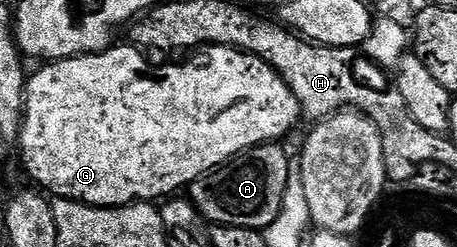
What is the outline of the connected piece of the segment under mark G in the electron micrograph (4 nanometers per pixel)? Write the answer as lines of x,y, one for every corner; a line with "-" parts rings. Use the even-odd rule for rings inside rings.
128,43
114,44
112,47
104,49
101,53
83,53
79,57
64,57
61,61
50,61
40,66
41,70
37,74
28,78
25,86
25,116
21,119
21,135
19,138
19,146
21,145
21,157
25,160
25,169
38,181
36,184
40,186
46,194
52,195
57,199
66,201
82,201
85,205
99,205
102,207
116,207
119,205
131,205
134,203
153,203
156,197
160,199
168,198
170,195
176,194
178,191
184,190
193,184
198,177
202,177
205,173
210,173
212,169
218,169
220,165
224,165
226,161
233,160
241,153
245,153
248,149
254,149
256,145
268,145
270,143
280,142
281,137
285,137
297,125
297,120
302,120
303,114
301,105
295,99
295,95
291,91
291,87
287,87
287,83
274,71
273,66
267,64
263,59
259,59
253,53
244,53
241,49
233,49
230,45
206,45
194,52
190,61
185,61
182,65
152,65
145,57
146,54
140,48
134,47

